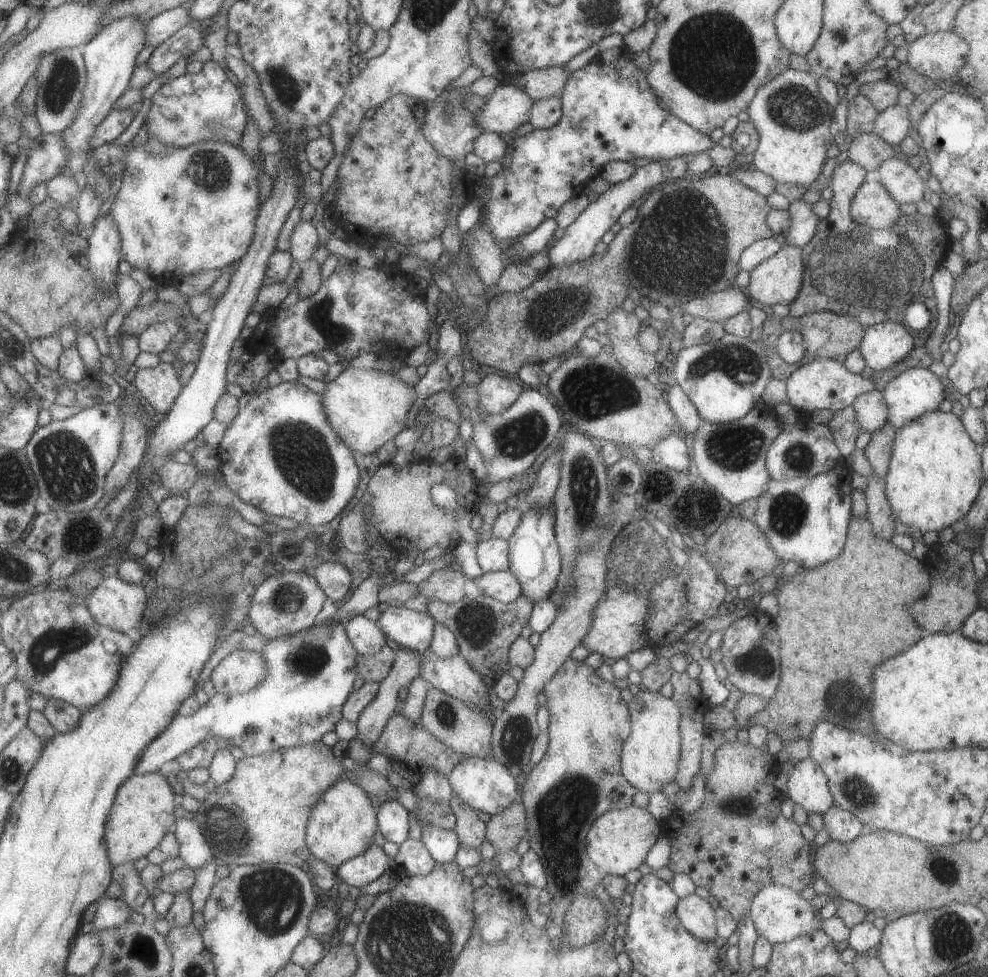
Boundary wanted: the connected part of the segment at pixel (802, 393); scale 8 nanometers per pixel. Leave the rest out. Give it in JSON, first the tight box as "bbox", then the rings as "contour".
{"bbox":[786,359,876,415],"contour":[[[813,359],[813,362],[797,365],[786,380],[788,404],[799,414],[810,415],[814,410],[841,410],[852,405],[861,393],[875,388],[876,384],[871,377],[863,378],[861,375],[853,374],[842,363],[833,359]]]}

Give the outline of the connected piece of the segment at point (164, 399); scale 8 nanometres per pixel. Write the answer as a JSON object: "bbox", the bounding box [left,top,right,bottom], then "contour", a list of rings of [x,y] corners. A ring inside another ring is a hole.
{"bbox":[134,363,184,415],"contour":[[[159,363],[153,368],[138,369],[134,389],[148,401],[156,412],[166,415],[184,391],[179,374],[171,363]]]}

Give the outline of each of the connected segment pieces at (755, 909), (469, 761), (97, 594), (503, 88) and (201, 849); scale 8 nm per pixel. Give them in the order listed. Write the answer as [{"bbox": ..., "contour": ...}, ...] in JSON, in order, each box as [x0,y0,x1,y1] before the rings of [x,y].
[{"bbox":[749,885,821,944],"contour":[[[765,885],[753,895],[749,910],[749,917],[756,933],[759,937],[766,938],[771,944],[784,943],[820,928],[821,917],[818,910],[798,892],[783,885]]]},{"bbox":[446,756,519,816],"contour":[[[466,756],[446,777],[450,782],[453,794],[461,802],[477,812],[486,812],[489,816],[506,809],[519,796],[518,780],[508,773],[505,764],[498,763],[493,758],[480,759]]]},{"bbox":[86,574,147,634],"contour":[[[118,574],[105,577],[88,596],[86,605],[104,627],[133,634],[141,628],[147,610],[147,592],[144,585],[136,585]]]},{"bbox":[474,85,535,137],"contour":[[[499,85],[491,96],[486,98],[484,107],[478,115],[474,115],[476,123],[483,131],[497,133],[500,136],[511,137],[517,126],[525,124],[530,119],[530,110],[535,101],[517,85]]]},{"bbox":[174,815,216,868],"contour":[[[195,815],[190,818],[179,818],[174,832],[180,842],[180,858],[187,867],[199,868],[211,860],[216,860],[214,850],[205,838]]]}]

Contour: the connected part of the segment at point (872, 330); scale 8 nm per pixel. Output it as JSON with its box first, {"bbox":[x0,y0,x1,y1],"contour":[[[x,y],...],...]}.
{"bbox":[859,321,913,371],"contour":[[[883,321],[864,329],[859,350],[866,365],[880,371],[899,362],[913,347],[913,337],[903,324]]]}

